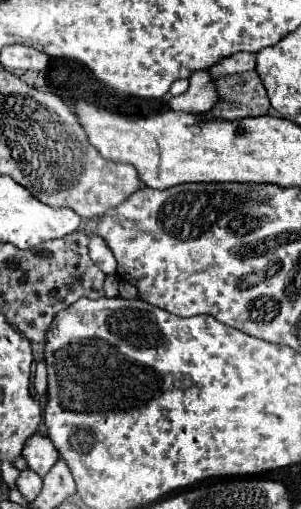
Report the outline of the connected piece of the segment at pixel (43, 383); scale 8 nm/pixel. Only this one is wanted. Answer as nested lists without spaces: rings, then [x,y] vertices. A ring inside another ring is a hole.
[[[43,361],[37,365],[35,379],[33,379],[33,389],[35,389],[35,397],[41,397],[47,389],[47,369],[45,369]]]

